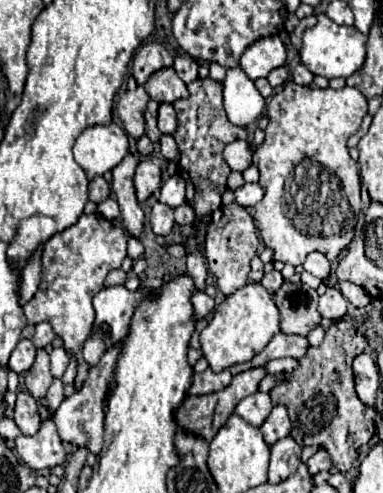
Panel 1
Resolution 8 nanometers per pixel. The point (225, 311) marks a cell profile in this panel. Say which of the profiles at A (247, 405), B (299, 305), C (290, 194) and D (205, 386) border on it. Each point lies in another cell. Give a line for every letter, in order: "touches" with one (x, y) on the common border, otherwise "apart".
A: apart
B: touches (278, 310)
C: apart
D: touches (218, 371)

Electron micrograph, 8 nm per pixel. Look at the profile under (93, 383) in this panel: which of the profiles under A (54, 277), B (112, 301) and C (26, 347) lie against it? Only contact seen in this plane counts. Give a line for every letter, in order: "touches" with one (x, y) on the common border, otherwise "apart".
A: touches (84, 381)
B: touches (104, 351)
C: apart

